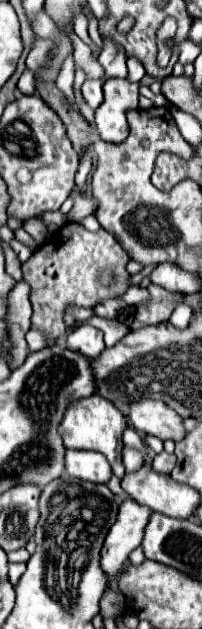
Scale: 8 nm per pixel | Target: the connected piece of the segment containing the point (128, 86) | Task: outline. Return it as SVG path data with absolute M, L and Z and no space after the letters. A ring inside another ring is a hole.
M112 79L104 83L104 101L94 113L98 133L108 143L120 143L128 137L126 113L138 107L140 85L128 79Z

